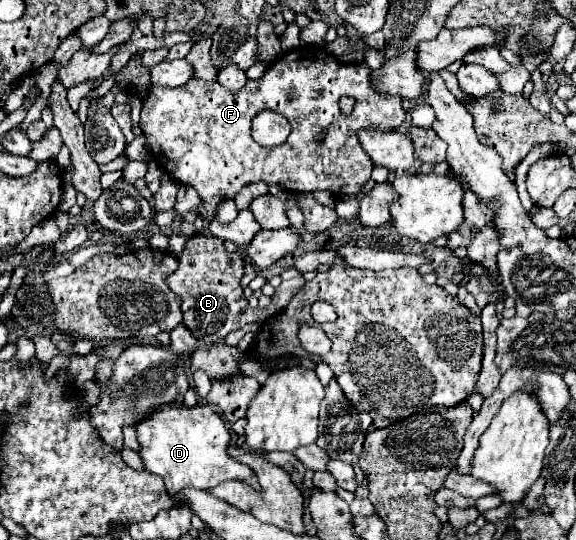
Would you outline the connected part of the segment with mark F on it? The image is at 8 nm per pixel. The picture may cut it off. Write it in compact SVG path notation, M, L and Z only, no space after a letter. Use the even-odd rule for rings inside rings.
M305 45L303 51L295 49L281 55L267 67L265 75L255 81L253 87L241 87L237 93L221 89L215 79L193 79L187 85L175 89L151 87L149 97L141 109L139 127L151 145L153 159L173 179L181 181L183 185L191 185L199 193L203 205L197 215L211 223L221 201L235 199L241 187L257 181L263 181L267 185L281 185L283 189L293 193L331 191L337 197L355 197L373 171L373 163L359 145L355 133L359 129L397 129L403 121L405 109L401 105L401 97L385 97L377 93L377 89L373 89L371 85L371 69L367 67L367 63L341 63L323 47L317 49L313 45ZM343 95L355 99L351 115L343 115L339 111L339 97ZM265 109L285 115L293 127L289 139L279 147L261 147L251 137L251 119ZM323 129L327 129L327 137L319 143L315 135Z

